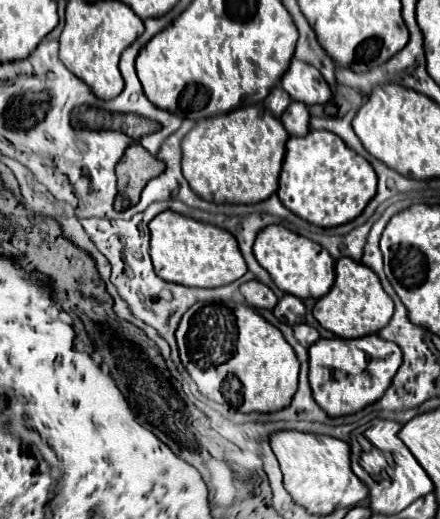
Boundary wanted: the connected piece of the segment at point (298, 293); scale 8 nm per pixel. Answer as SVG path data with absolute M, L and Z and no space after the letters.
M269 225L259 231L253 251L259 265L271 275L275 285L299 299L319 299L331 289L335 281L335 259L327 253L327 249L303 235L289 231L283 225Z

